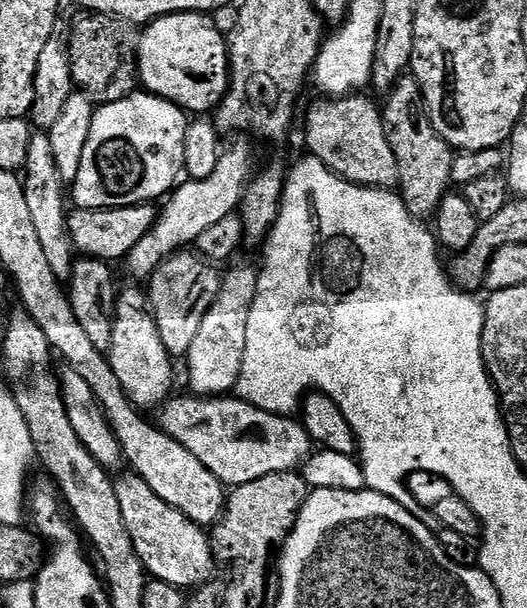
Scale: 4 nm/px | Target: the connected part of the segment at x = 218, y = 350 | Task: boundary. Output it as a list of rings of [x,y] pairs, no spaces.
[[[257,266],[233,267],[229,268],[230,272],[225,272],[221,276],[219,295],[205,313],[200,329],[197,330],[196,338],[193,339],[192,347],[184,358],[184,364],[190,370],[191,389],[189,390],[195,396],[222,397],[233,392],[238,386],[240,369],[244,365],[244,345],[248,345],[248,313],[252,313],[252,301],[256,297],[259,268]]]

